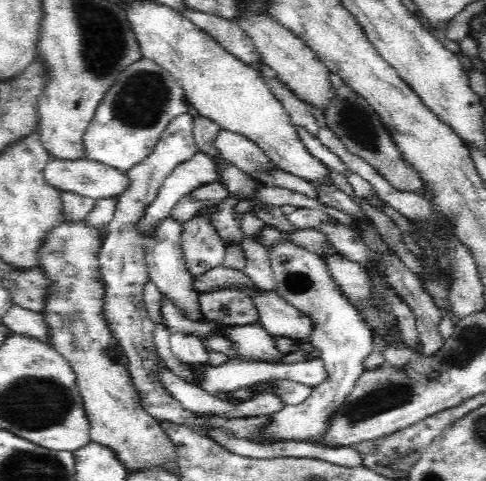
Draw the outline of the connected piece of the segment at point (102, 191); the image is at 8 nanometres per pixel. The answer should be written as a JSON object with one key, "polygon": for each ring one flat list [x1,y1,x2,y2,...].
{"polygon":[[50,159,43,166,41,175,43,175,43,181,49,187,60,193,62,192,62,194,75,194,96,200,119,196,127,186,127,182,129,182,126,172,121,172,114,167,105,166,91,159,77,160,75,163,69,163,68,160]]}

